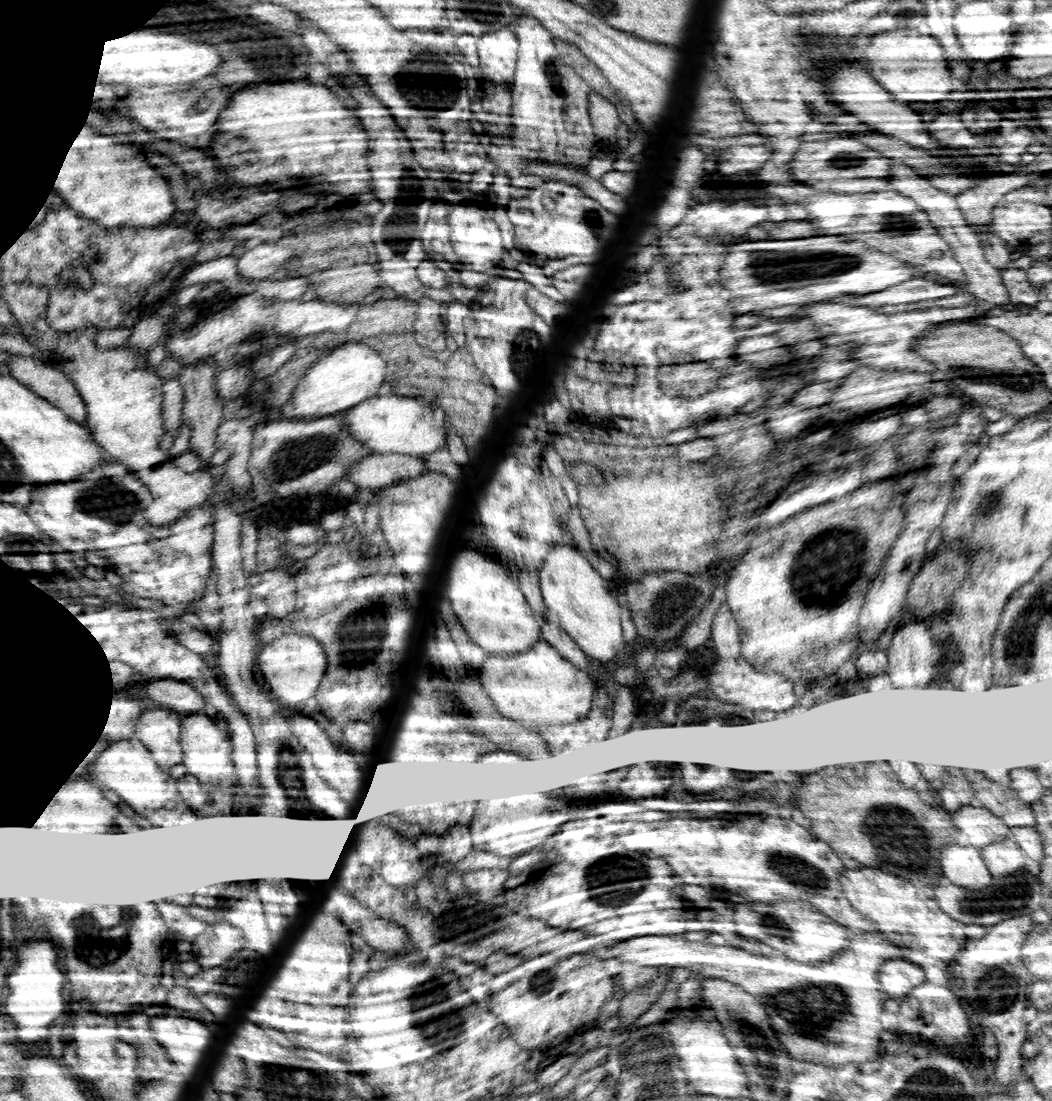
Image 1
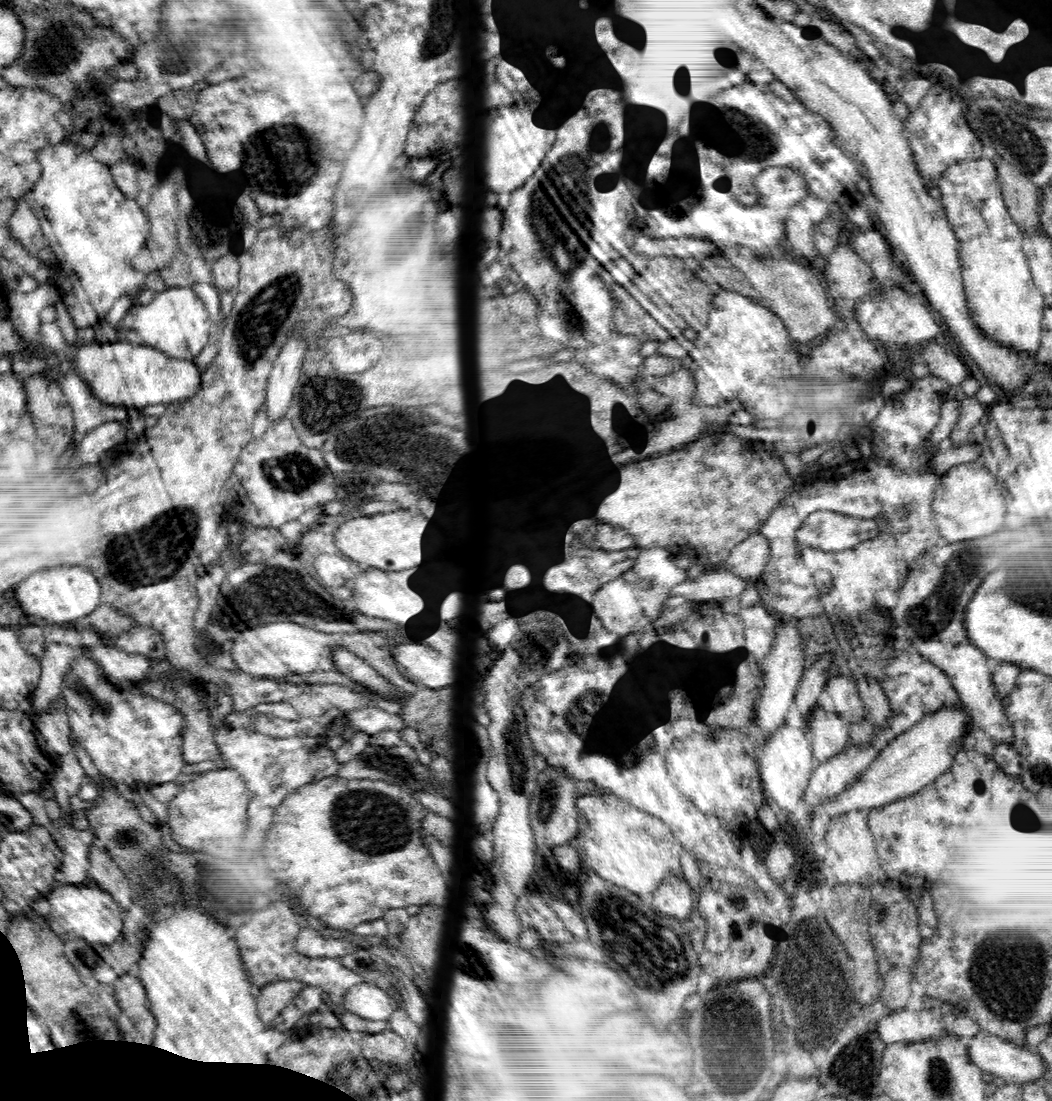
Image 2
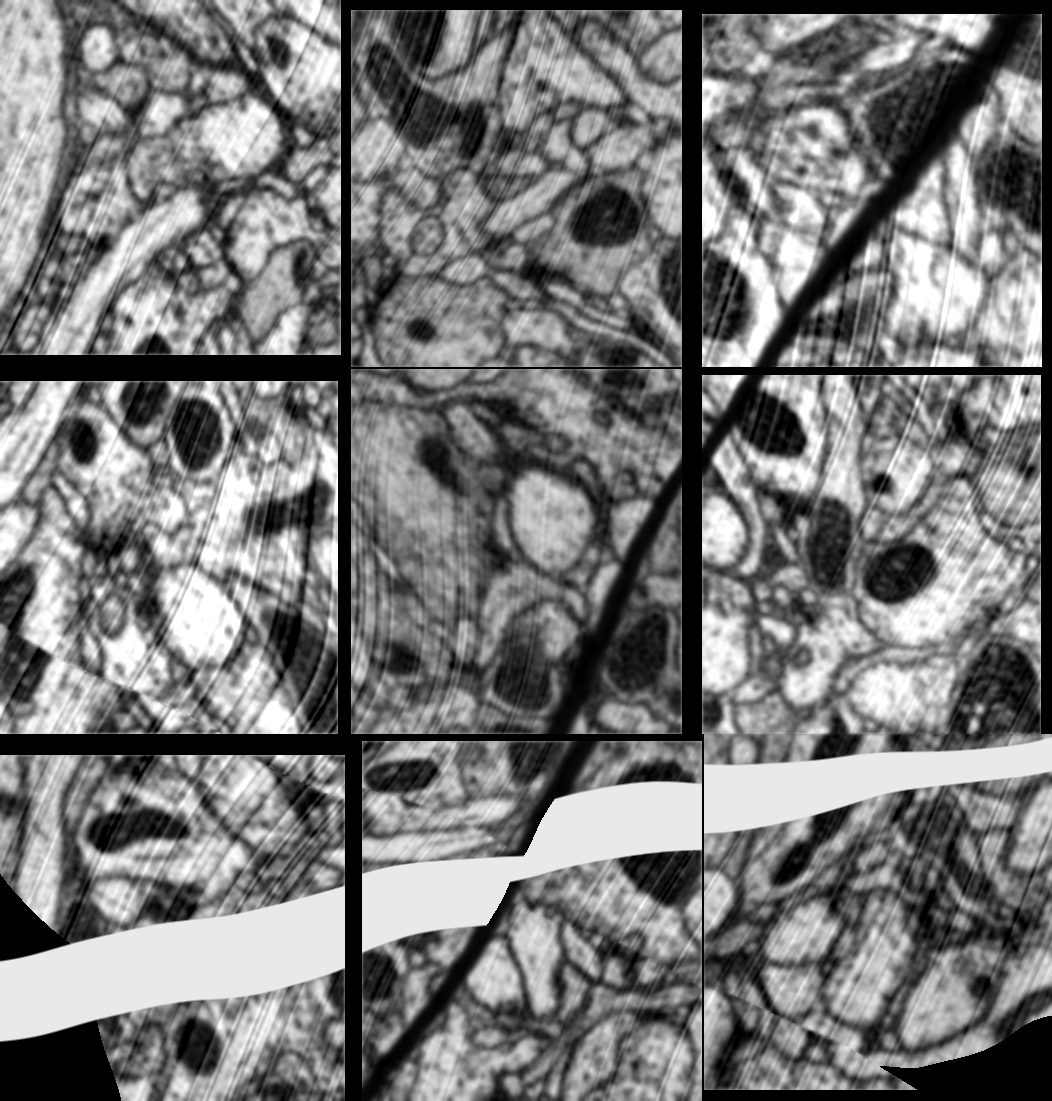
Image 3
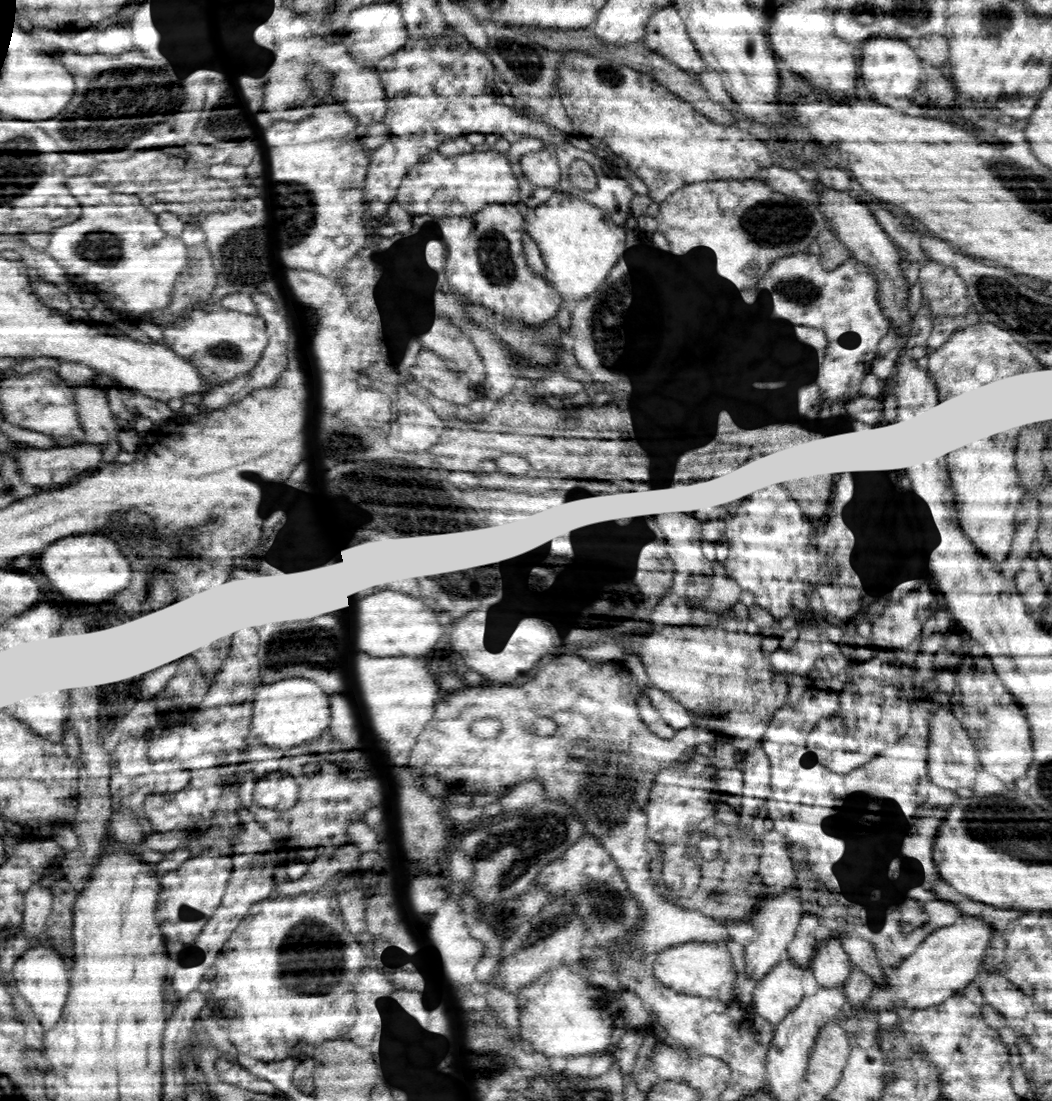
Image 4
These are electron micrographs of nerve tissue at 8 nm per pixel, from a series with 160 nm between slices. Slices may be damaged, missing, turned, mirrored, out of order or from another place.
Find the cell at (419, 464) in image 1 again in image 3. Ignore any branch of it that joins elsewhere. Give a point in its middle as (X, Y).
(579, 952)

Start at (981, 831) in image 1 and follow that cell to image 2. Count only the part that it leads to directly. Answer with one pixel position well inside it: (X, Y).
(848, 703)

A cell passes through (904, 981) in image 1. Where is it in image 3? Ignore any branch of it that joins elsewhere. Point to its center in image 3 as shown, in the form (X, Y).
(803, 211)

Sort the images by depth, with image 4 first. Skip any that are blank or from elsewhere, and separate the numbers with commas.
4, 2, 3, 1

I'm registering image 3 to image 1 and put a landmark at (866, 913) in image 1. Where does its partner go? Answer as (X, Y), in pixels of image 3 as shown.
(710, 232)

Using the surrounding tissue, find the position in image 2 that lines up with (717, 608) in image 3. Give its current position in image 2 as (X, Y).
(333, 649)

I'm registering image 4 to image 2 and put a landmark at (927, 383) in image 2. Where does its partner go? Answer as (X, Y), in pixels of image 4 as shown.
(903, 592)

